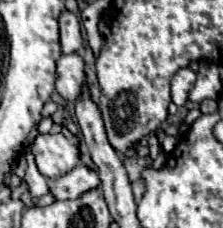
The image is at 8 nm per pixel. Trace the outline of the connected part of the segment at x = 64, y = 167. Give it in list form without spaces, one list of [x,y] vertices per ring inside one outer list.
[[[62,133],[36,135],[30,151],[34,155],[38,171],[48,179],[64,175],[78,163],[78,147],[72,145]]]

